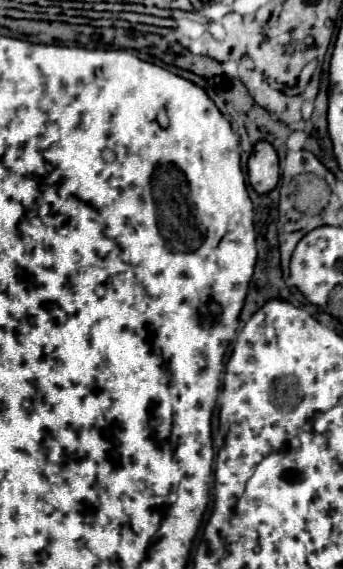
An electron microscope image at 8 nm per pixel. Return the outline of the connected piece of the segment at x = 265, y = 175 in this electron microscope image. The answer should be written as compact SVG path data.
M261 140L253 146L253 154L249 156L247 162L247 174L249 174L249 182L255 188L255 192L265 194L271 192L277 182L279 182L279 158L275 148Z

